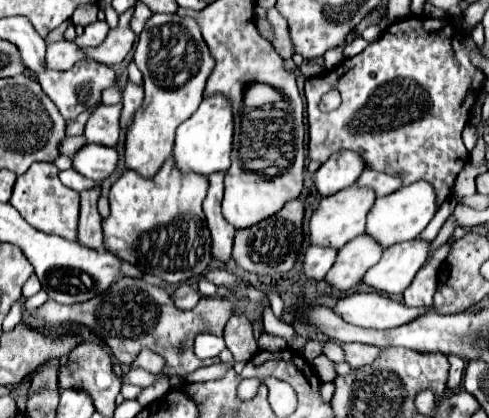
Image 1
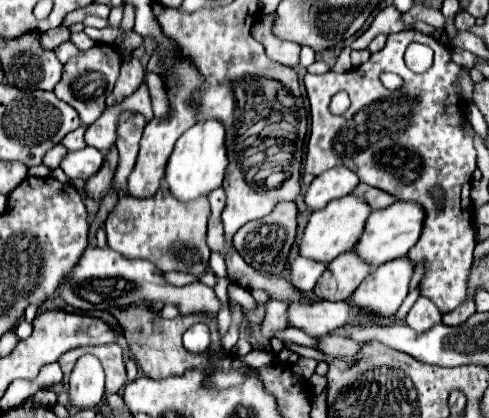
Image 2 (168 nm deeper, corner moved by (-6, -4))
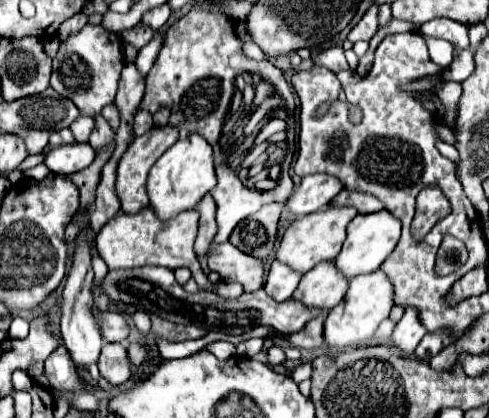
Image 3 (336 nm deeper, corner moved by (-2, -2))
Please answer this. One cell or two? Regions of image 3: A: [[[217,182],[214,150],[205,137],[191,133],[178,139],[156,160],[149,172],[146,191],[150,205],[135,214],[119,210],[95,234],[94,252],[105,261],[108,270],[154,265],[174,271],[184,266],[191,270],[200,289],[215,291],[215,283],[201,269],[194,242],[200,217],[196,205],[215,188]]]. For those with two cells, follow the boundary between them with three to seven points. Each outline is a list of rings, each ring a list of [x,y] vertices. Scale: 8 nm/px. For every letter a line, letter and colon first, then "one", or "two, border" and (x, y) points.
A: two, border (151, 205), (155, 214), (162, 220), (168, 220), (185, 209), (195, 209)

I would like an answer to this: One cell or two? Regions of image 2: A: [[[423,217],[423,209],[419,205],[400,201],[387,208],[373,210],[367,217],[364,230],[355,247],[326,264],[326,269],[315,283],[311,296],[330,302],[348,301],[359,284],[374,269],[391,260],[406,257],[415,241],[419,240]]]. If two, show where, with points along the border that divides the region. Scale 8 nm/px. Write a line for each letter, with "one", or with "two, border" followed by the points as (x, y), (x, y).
A: two, border (353, 249), (354, 253), (373, 269)

